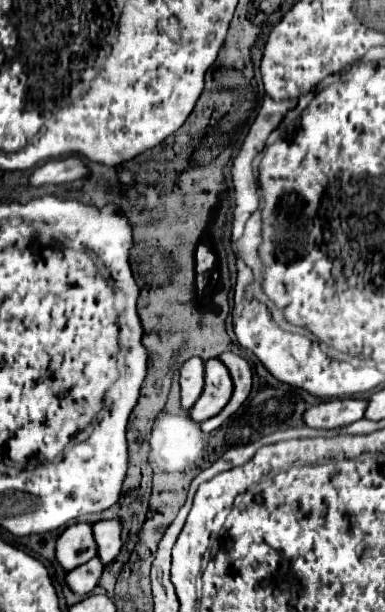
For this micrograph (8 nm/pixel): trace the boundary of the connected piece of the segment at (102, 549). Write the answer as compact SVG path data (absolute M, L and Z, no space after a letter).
M117 517L107 519L107 521L97 521L97 523L93 523L93 535L95 535L95 541L99 545L99 559L105 565L113 563L123 547L121 521Z

